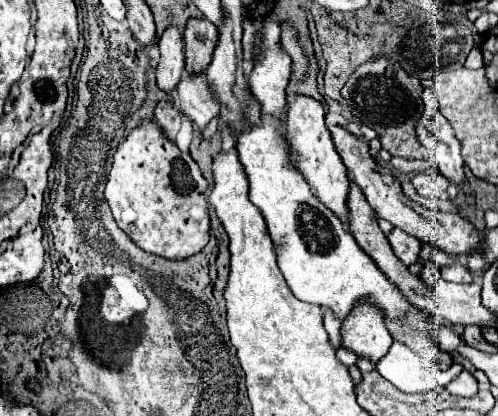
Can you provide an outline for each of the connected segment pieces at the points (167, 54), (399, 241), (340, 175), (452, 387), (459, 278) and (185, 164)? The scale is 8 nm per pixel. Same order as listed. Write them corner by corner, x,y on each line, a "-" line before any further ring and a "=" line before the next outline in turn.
169,26
163,36
157,42
159,46
159,64
155,70
155,78
157,78
157,86
165,92
171,94
177,86
177,82
181,82
181,74
183,74
183,36
179,32
179,28
=
393,228
389,234
387,234
387,240
395,252
395,256
405,264
405,266
411,266
419,260
419,250
421,250
421,242
417,238
413,238
411,234
405,234
403,230
397,230
=
295,94
295,102
289,104
287,112
287,140
291,144
291,150
295,152
297,166
303,172
303,176
309,180
313,192
321,202
325,202
327,208
331,208
337,218
347,224
347,190
349,190
349,178
345,174
345,166
341,162
341,156
335,152
331,132
325,126
325,112
323,104
311,96
=
463,370
459,376
455,376
445,388
455,396
473,396
473,394
477,394
477,382
475,382
473,374
469,374
467,370
=
457,262
449,268
441,268
441,272
443,272
443,280
447,280
447,282
471,282
471,272
461,262
=
143,122
143,124
139,124
139,128
135,128
135,130
119,144
119,148
117,148
117,152
115,152
115,156
113,156
113,168
111,168
111,172
109,172
109,180
107,180
107,186
105,186
105,200
109,202
109,208
111,208
111,212
113,212
115,222
119,224
119,228
121,228
141,250
151,252
151,254
157,254
157,256
163,256
163,258
167,258
167,260
185,260
185,258
191,258
191,256
199,254
199,252
207,246
207,242
209,242
209,200
207,200
205,194
207,194
207,180
201,176
201,172
199,172
197,164
193,162
193,158
191,158
189,154
183,154
173,142
169,142
169,140
163,136
163,132
161,132
161,128
157,126
157,122

